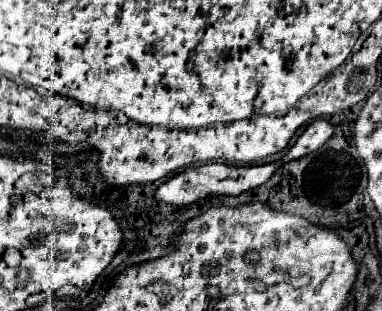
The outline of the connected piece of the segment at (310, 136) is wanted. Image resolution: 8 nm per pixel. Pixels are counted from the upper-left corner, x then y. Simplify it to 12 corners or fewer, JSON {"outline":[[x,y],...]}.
{"outline":[[325,120],[311,122],[287,152],[287,162],[321,148],[333,134]]}

